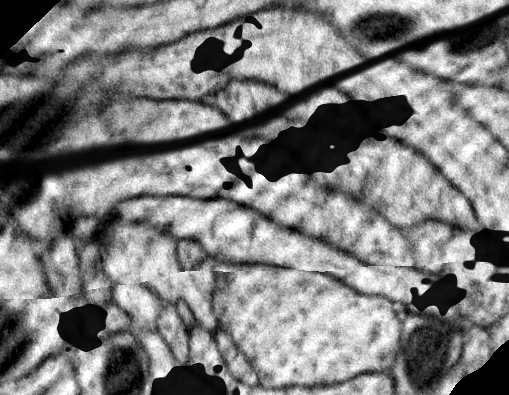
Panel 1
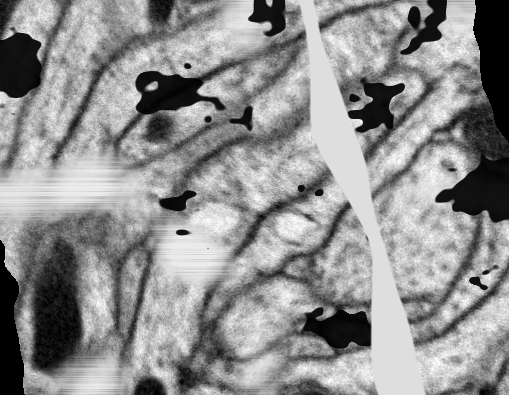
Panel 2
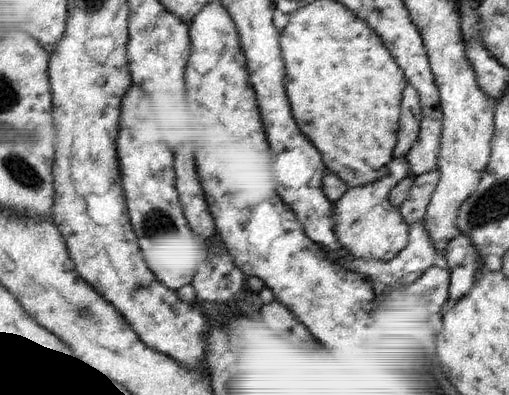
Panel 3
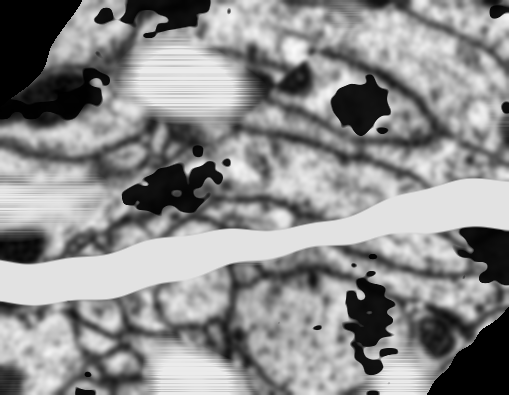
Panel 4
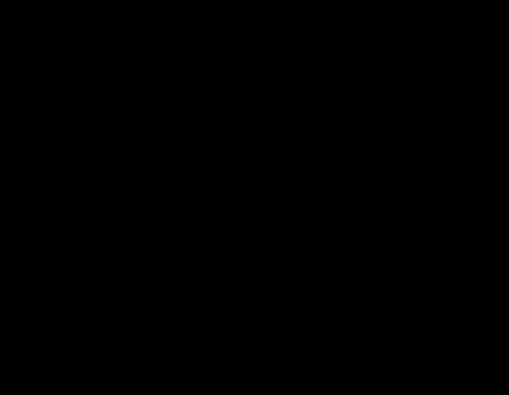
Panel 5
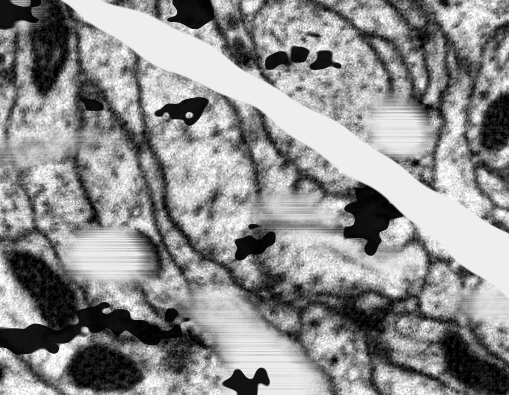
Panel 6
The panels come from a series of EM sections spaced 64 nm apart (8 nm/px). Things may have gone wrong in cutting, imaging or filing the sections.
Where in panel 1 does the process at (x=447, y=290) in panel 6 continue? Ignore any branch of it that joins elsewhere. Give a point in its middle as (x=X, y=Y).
(x=64, y=272)

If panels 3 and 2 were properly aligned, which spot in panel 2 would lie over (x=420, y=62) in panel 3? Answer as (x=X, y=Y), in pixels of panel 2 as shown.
(x=466, y=302)

